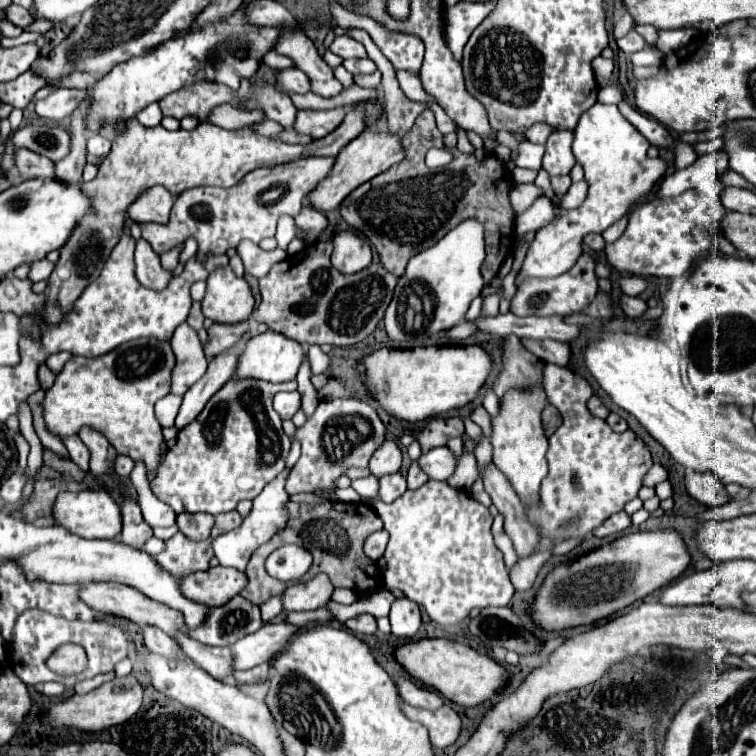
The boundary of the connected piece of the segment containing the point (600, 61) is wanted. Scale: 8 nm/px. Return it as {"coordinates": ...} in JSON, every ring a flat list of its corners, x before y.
{"coordinates":[[597,56,597,58,593,60,593,72,595,72,597,76,611,76,611,74,613,74,613,68,615,68,613,60,607,60,607,58,603,58,603,56]]}

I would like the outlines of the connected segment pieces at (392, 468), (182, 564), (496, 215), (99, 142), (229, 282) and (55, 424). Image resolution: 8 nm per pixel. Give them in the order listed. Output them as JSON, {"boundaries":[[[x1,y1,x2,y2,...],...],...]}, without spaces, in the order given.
{"boundaries":[[[387,440,383,446,379,446,369,460,369,470,377,478,381,478,385,474,395,474,395,472,399,472,399,468,401,468,401,450,391,440]],[[180,531,165,542,165,550,155,556,159,566,163,566,175,578,187,578,197,570,207,570,213,550,207,542,191,542]],[[423,112,415,126,405,134,407,156,387,172,371,178,353,190,341,204,341,216,349,226,367,236,377,248,381,264,393,276,401,276,409,258,439,242,451,228,465,218,479,218,487,234,487,258,483,262,483,280,491,282,503,260,515,250,515,212,509,202,513,188,511,170,497,156,485,156,481,162,473,154,461,154,449,148,453,162,443,168,427,168,425,154,429,148,445,148,443,134,435,130,433,112]],[[91,134,89,142,87,142,87,152,97,156,97,158,103,158,107,156,111,150,111,142,107,142,107,138,99,136,99,134]],[[223,266,207,276,207,292,201,304,207,318,231,324,249,318,255,300,245,278,235,276,231,266]],[[153,336,125,342,97,358,71,356,65,368,57,374,51,390,45,394,43,416,49,432,67,438,77,434,81,426,91,426,107,436,117,454,143,460,147,472,157,468,163,432,153,406,159,398,171,392,171,372,175,362,171,344]]]}

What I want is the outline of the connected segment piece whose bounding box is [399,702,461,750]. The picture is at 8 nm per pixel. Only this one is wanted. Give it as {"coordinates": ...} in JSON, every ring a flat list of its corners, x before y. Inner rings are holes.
{"coordinates":[[401,702,399,708,409,720,419,722,429,730,429,740,433,748,441,750,457,740,461,730,461,720,449,706,441,706,439,710,423,710]]}

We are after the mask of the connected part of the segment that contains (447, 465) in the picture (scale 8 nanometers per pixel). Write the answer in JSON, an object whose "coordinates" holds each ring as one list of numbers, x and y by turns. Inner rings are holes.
{"coordinates":[[447,446,429,450,427,454,423,454,417,460,417,464,433,480,447,480,453,474,455,466,457,466,455,458,453,458,453,454,451,454,451,450]]}

